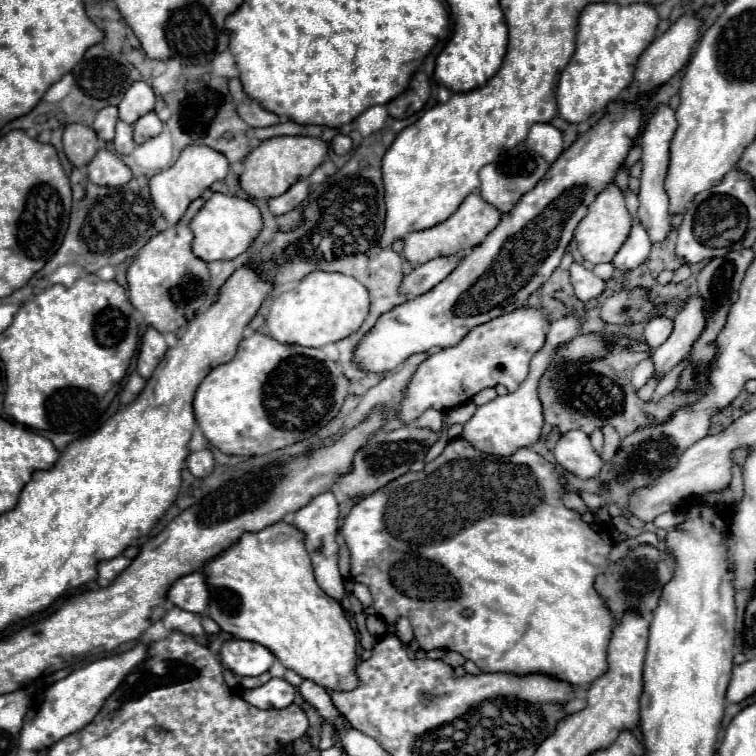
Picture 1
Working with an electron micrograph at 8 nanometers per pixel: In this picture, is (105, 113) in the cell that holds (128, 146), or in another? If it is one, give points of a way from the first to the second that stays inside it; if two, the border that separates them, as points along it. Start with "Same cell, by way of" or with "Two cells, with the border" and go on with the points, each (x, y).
Two cells, with the border (111, 144), (115, 136), (115, 127), (119, 119)

